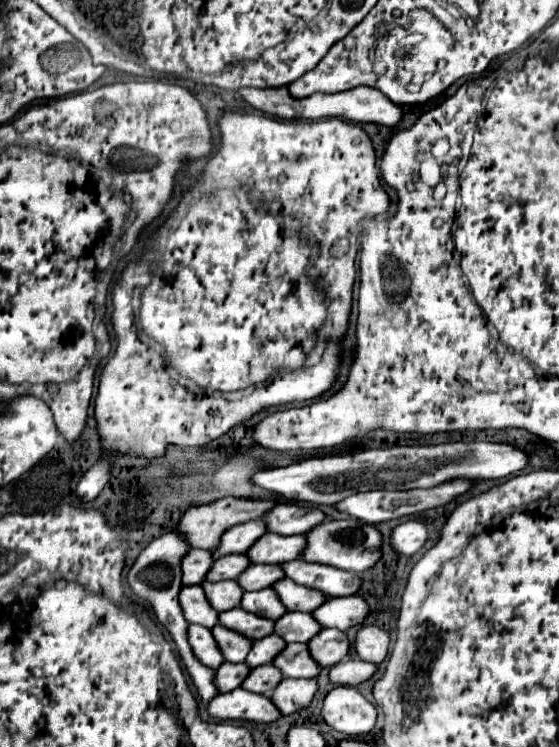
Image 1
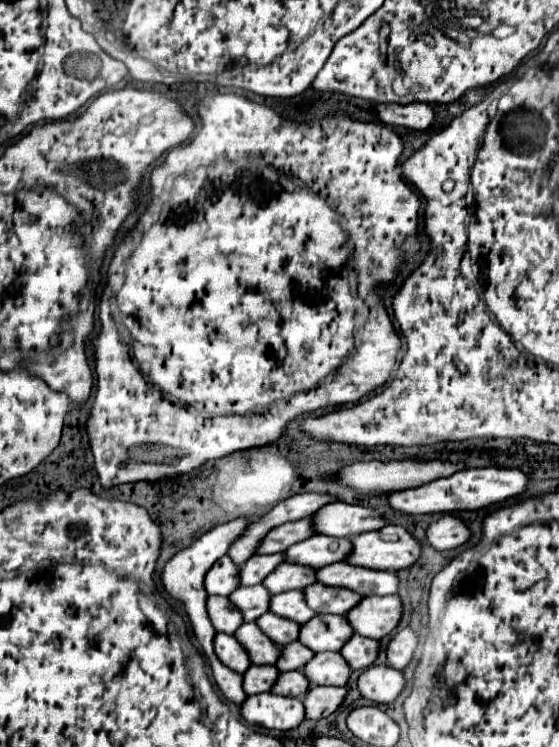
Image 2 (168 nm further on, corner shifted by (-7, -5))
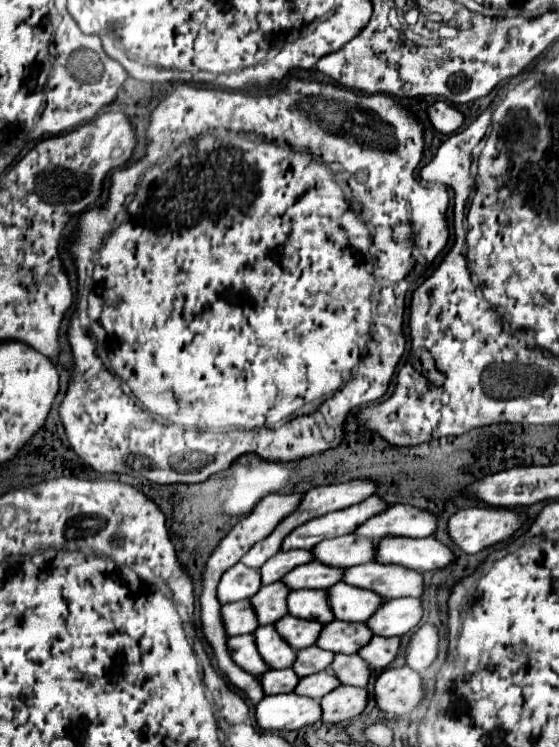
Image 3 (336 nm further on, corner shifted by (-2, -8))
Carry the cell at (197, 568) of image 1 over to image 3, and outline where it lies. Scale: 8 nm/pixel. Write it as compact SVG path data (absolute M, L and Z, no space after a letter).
M239 562L221 576L221 582L217 588L217 598L221 604L237 602L237 600L255 596L255 592L259 592L259 588L261 588L259 570L247 568L245 564Z

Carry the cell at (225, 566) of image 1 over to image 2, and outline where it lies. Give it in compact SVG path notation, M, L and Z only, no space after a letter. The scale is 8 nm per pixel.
M282 553L254 555L240 567L240 585L258 585L270 571L282 563Z

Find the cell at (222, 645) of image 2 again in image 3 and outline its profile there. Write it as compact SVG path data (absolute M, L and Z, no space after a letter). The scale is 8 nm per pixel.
M253 634L231 636L229 638L229 652L231 652L233 660L253 676L261 676L261 672L271 670L267 666L267 662L259 656L259 650L257 650Z

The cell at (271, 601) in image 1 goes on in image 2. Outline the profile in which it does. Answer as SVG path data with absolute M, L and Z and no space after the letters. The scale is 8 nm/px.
M284 591L280 595L272 595L268 609L280 617L288 617L290 621L306 623L316 613L306 605L302 591Z

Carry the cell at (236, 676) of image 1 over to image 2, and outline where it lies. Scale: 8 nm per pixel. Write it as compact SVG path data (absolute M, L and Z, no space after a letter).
M252 665L242 677L244 677L242 681L244 693L248 695L264 693L264 691L270 691L272 683L276 681L278 669L274 665Z

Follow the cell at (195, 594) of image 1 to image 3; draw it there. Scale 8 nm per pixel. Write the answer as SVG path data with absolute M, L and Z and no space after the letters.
M249 600L223 604L221 614L223 614L225 630L229 636L249 634L249 632L255 632L255 628L259 626L259 622L255 620L255 610L251 608Z

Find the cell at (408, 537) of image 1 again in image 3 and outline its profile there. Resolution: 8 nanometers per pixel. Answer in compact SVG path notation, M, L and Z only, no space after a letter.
M465 508L449 518L449 534L463 552L477 554L489 546L507 542L525 522L527 514L515 508Z

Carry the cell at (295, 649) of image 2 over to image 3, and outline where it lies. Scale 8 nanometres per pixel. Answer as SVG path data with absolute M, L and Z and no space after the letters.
M309 646L297 652L297 660L293 664L293 670L299 676L309 676L309 674L317 674L323 672L331 666L331 660L335 658L333 652L327 652L319 646Z

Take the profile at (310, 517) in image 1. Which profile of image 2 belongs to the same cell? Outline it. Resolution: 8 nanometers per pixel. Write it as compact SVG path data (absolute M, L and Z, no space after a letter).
M328 503L312 515L314 533L332 535L332 537L350 537L366 531L382 529L386 521L380 519L380 513L374 509L364 509L348 503Z

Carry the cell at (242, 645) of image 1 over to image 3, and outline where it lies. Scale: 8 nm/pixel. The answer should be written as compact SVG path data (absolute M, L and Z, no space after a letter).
M273 624L259 626L255 630L259 654L271 668L291 668L295 662L295 648L291 648L275 630Z

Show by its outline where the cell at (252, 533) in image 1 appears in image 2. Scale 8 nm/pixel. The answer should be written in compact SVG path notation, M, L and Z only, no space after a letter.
M308 519L292 521L288 525L278 525L276 529L268 531L264 541L260 541L260 549L256 549L256 553L282 553L290 545L294 545L310 535L312 535L312 527L310 527Z

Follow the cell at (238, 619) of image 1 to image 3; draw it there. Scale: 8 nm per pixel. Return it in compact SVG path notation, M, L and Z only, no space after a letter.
M285 616L275 624L277 632L283 634L283 638L297 650L313 646L315 640L319 638L319 632L323 624L315 620L299 620L295 616Z

